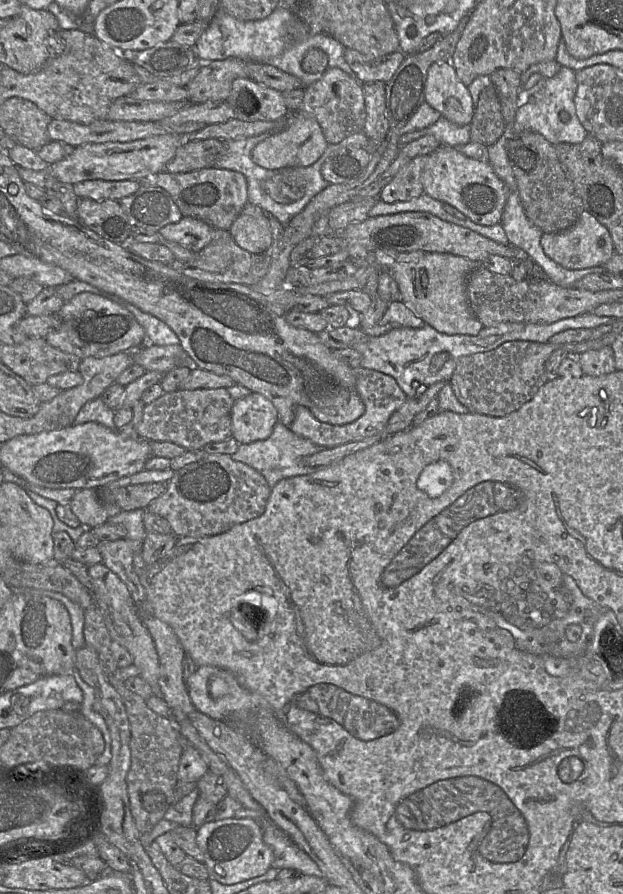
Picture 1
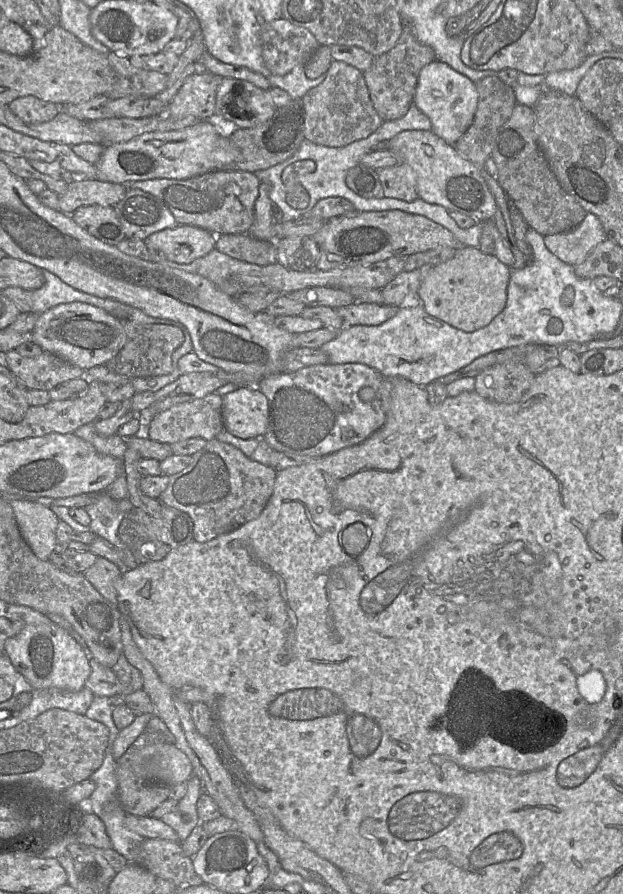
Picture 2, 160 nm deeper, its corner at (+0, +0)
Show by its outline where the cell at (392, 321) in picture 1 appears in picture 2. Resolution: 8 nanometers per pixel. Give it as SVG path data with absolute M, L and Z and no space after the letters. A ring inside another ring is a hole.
M354 302L335 309L346 326L377 326L392 318L399 307L384 304Z

